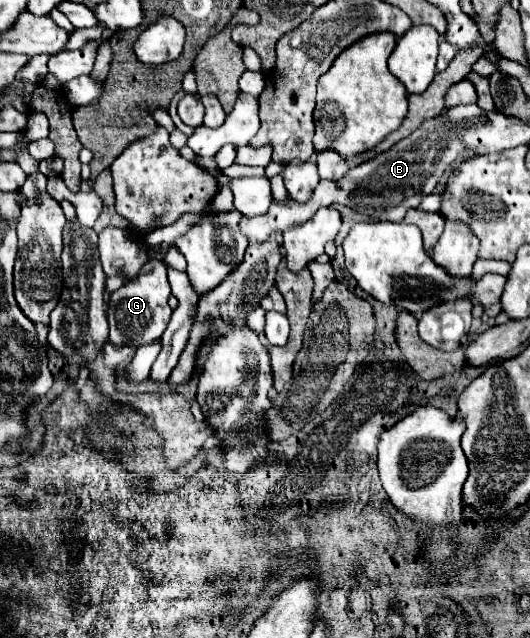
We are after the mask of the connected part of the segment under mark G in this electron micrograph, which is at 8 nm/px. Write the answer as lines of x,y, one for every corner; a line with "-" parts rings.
147,261
141,267
141,273
137,273
137,281
127,281
123,287
111,293
107,319
109,319
109,343
113,345
145,345
153,343
161,337
161,333
169,325
171,307
167,305
167,299
171,295
169,281
167,281
167,269
163,261

